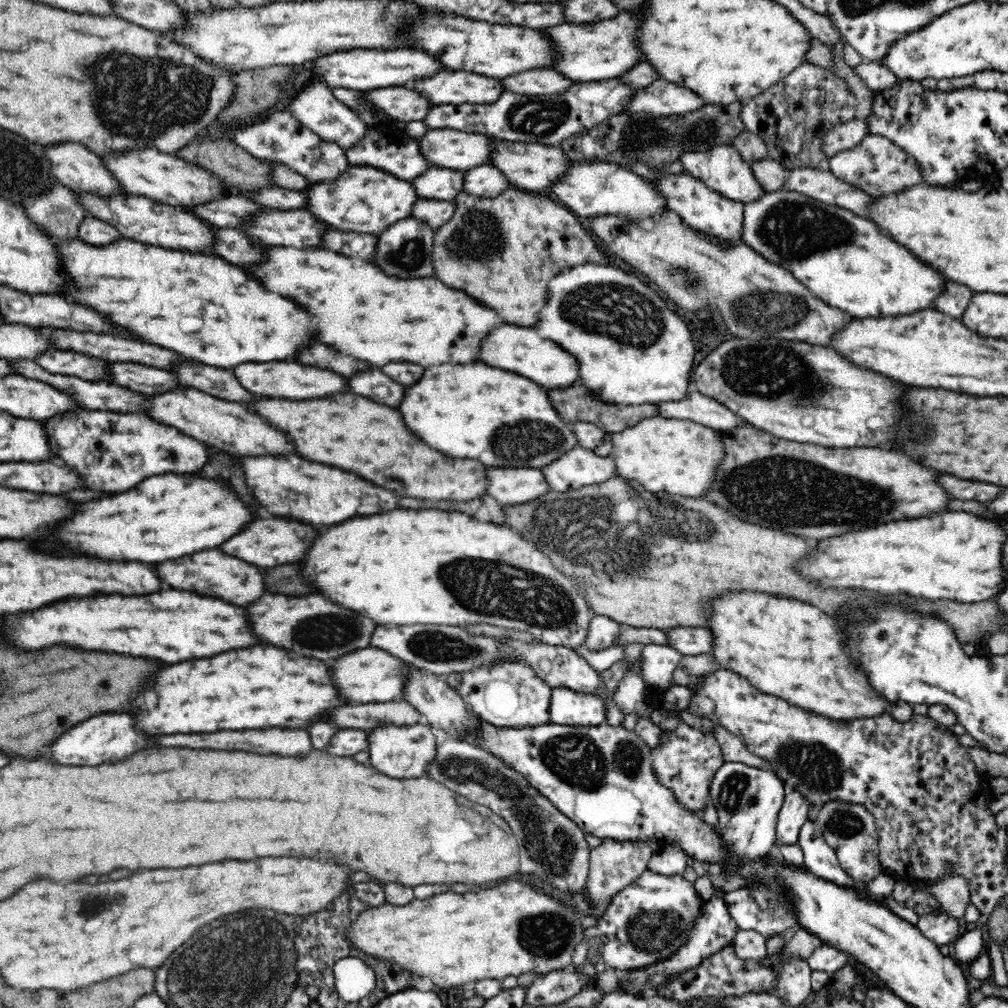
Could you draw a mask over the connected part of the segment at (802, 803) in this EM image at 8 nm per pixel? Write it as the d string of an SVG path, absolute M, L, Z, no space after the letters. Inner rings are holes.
M786 794L784 796L784 804L780 808L778 814L778 822L776 822L776 838L774 838L774 846L782 848L782 846L796 846L800 840L800 830L802 826L808 822L808 802L804 798L800 798L798 794Z

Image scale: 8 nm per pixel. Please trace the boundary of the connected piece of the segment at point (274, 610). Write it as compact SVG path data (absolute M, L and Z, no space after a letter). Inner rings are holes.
M264 594L260 602L254 602L250 608L250 616L256 632L270 644L282 646L302 656L322 658L322 660L340 660L342 656L350 656L360 650L372 648L374 630L380 626L372 618L344 608L332 602L324 594L308 594L308 596L282 596L282 594Z

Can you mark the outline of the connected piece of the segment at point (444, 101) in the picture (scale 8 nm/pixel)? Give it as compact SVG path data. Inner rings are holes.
M452 70L426 80L412 80L410 88L424 94L432 106L492 106L508 92L502 80Z

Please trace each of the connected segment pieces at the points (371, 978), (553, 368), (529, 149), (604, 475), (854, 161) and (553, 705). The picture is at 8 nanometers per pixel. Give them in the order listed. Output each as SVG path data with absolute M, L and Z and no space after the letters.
M342 958L334 966L336 992L344 1002L360 1002L376 988L376 974L360 958Z
M504 324L504 328L492 332L488 342L482 348L482 360L490 366L514 370L520 376L534 380L536 384L554 390L554 388L570 388L578 380L578 362L576 356L566 352L560 344L542 338L536 328L524 328L516 324Z
M496 140L496 152L492 156L492 162L494 162L492 166L500 168L514 188L534 192L534 194L548 194L558 182L562 182L562 178L574 166L574 160L566 158L562 148L528 144L528 142L510 142L510 140Z
M574 448L560 460L542 468L552 492L580 490L590 484L602 484L618 476L614 458L598 456L588 448Z
M876 134L866 136L858 146L832 156L826 164L826 170L830 170L836 178L842 178L844 182L864 190L874 198L900 194L920 184L920 176L922 176L920 168L916 166L916 160L912 160L904 150L896 148L888 138L882 138Z
M554 688L550 702L550 720L560 726L590 728L606 722L606 702L594 694L574 692L568 688Z

